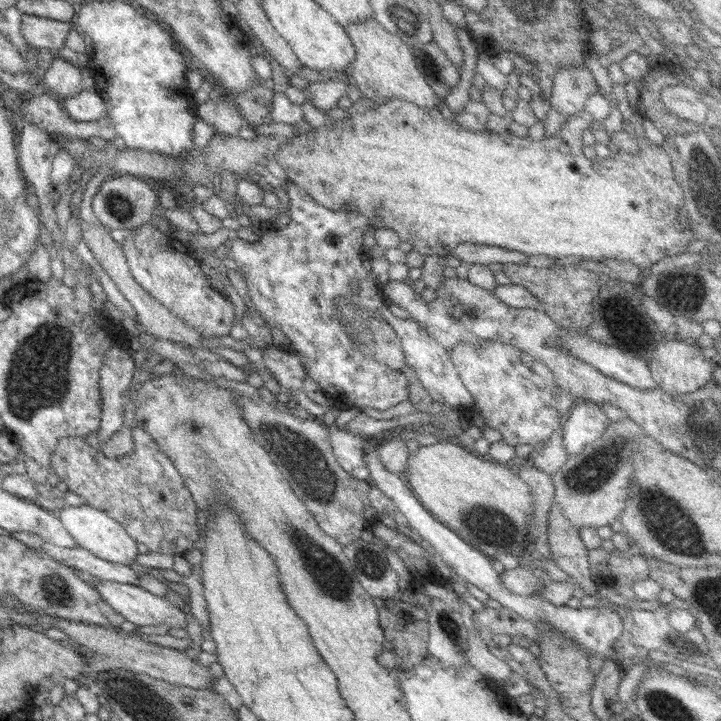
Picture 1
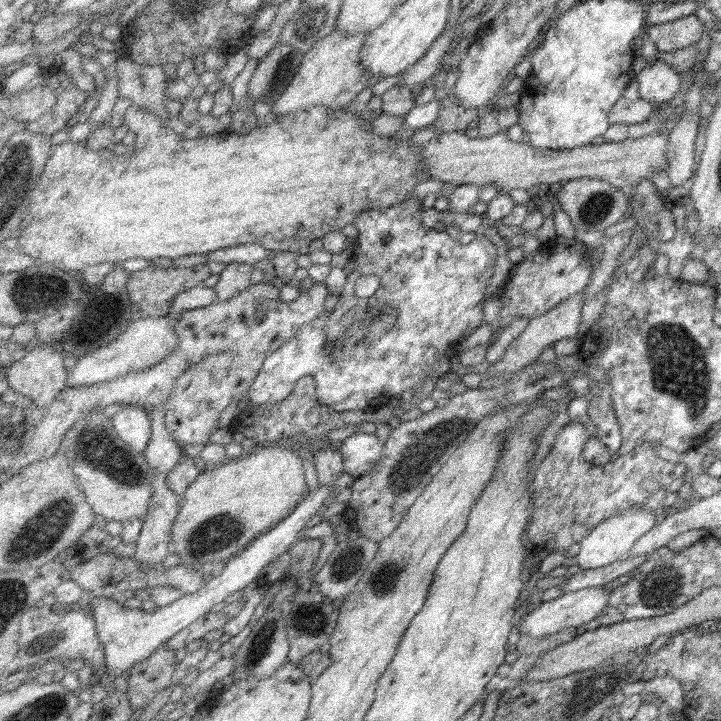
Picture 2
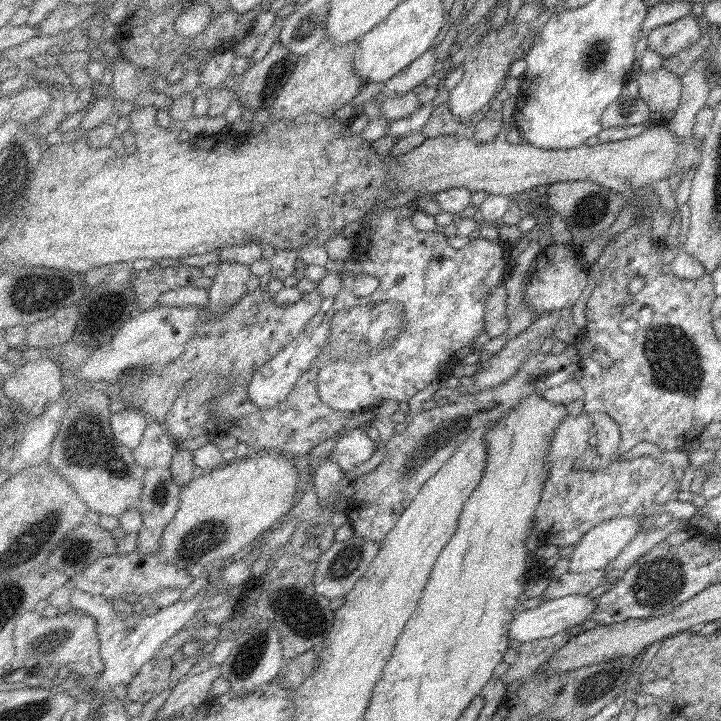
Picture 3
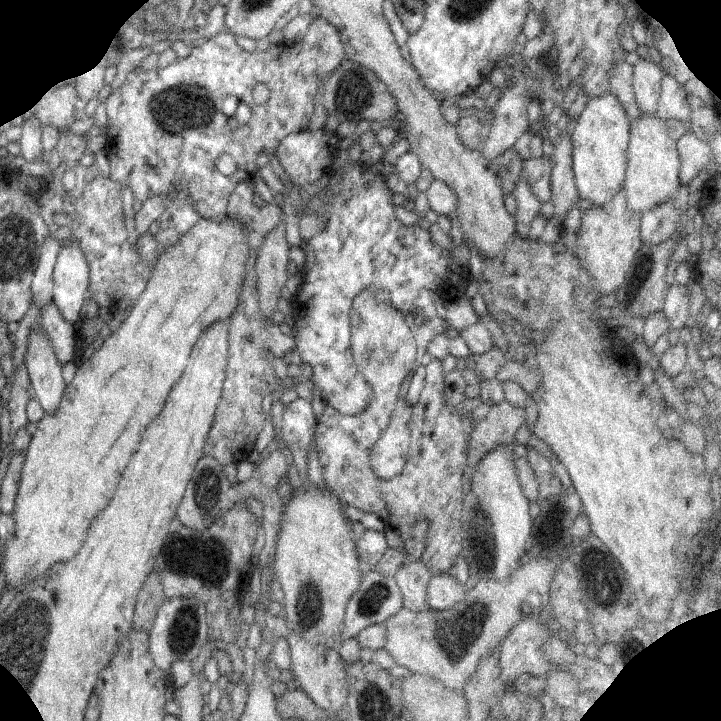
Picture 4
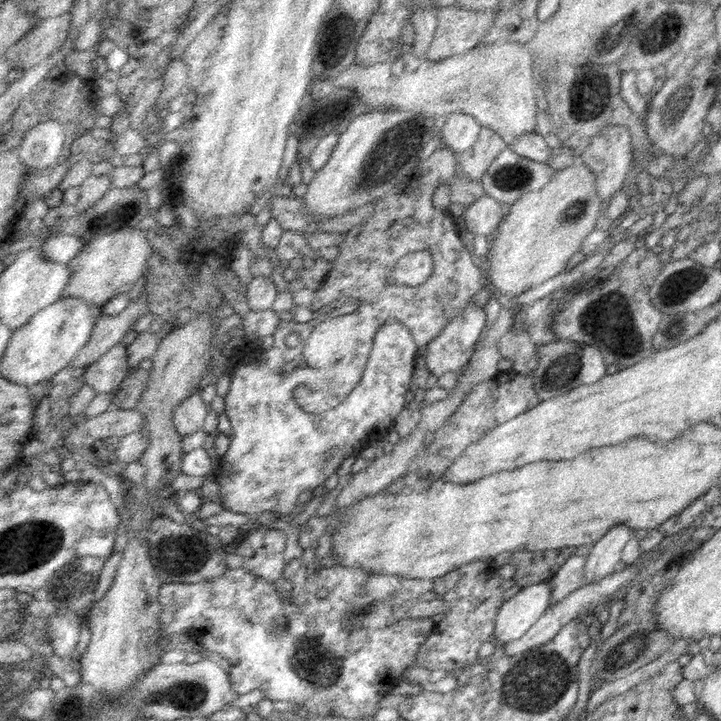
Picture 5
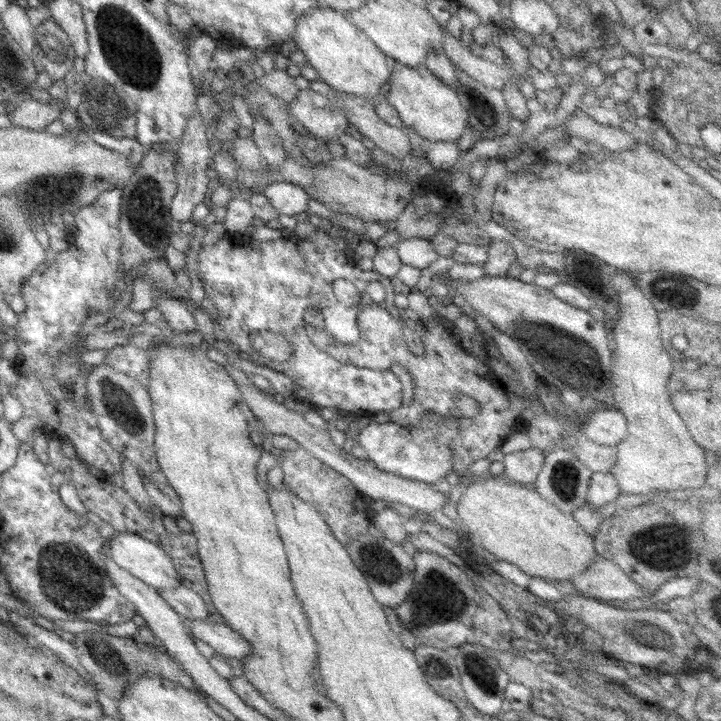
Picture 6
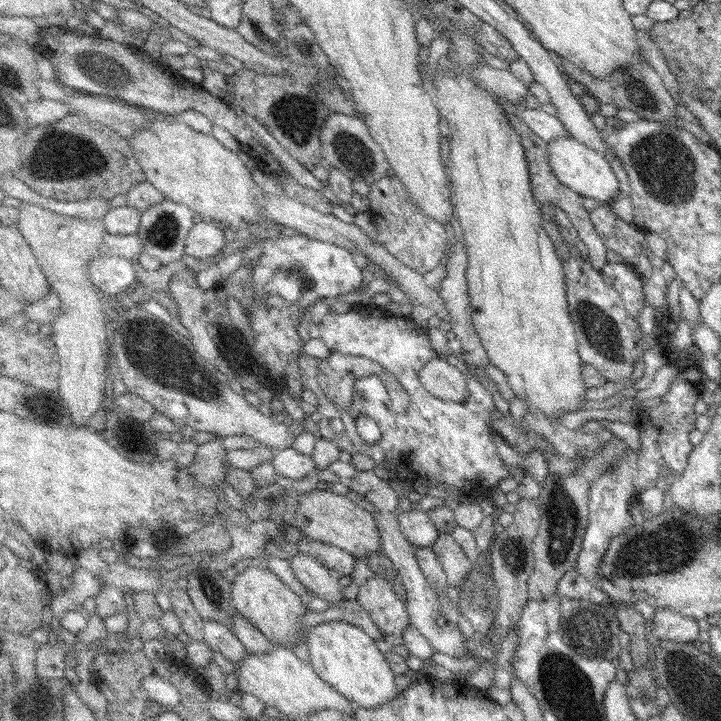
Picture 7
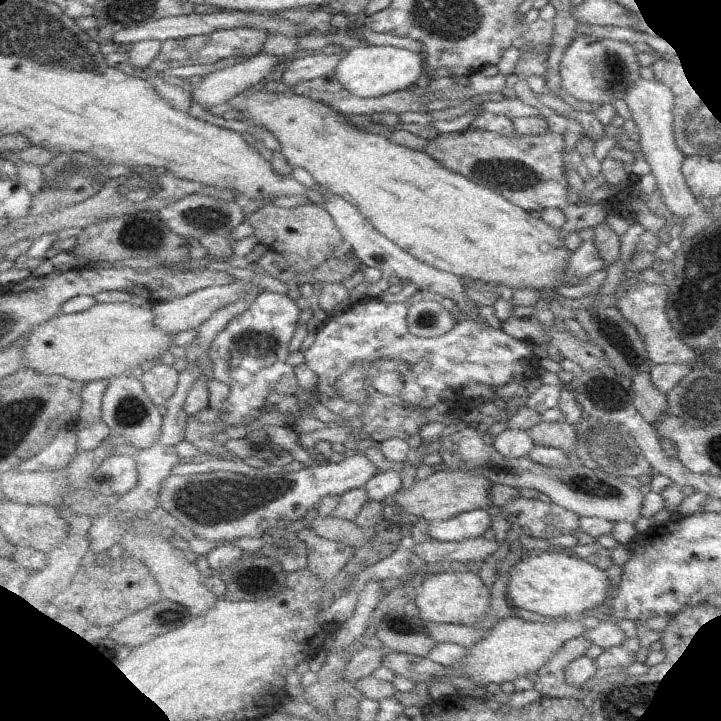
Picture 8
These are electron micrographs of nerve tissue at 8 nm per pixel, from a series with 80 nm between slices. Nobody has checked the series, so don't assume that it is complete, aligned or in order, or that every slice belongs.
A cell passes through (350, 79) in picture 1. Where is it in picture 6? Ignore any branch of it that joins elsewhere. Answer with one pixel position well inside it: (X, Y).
(426, 106)

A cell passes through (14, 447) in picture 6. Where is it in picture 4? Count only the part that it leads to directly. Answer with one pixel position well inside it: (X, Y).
(62, 107)

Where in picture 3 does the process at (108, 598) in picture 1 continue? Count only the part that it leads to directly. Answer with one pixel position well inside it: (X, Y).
(554, 616)

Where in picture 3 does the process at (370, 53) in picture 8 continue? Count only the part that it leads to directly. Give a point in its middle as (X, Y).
(594, 553)

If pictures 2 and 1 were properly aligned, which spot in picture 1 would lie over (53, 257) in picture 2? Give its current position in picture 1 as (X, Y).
(667, 257)

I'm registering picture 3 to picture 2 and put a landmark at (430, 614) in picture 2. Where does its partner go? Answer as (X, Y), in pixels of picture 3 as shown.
(430, 614)

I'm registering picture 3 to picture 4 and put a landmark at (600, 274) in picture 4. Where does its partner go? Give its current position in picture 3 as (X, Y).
(290, 116)

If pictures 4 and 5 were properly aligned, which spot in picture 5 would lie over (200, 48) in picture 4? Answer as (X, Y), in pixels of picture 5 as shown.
(260, 697)

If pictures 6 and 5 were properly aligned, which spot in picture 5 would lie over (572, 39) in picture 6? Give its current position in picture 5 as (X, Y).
(72, 106)

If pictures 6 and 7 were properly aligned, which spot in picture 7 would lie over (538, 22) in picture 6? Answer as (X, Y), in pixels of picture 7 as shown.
(159, 685)

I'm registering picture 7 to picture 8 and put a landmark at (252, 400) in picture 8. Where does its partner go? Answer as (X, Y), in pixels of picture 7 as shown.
(255, 313)

